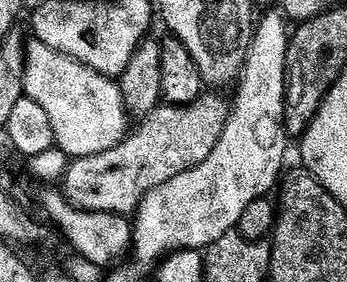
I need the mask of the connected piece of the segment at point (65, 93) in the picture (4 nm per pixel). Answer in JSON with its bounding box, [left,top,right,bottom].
[24,40,130,159]

